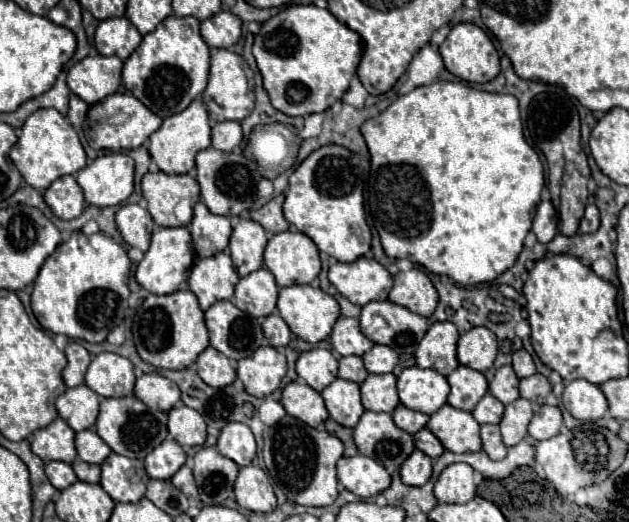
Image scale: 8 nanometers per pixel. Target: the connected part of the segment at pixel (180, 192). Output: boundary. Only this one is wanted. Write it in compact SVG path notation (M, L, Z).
M159 171L159 173L147 173L147 175L143 177L143 181L141 181L141 189L143 189L143 197L145 197L147 203L149 203L147 209L149 209L151 217L153 217L155 223L161 227L186 226L177 221L177 217L175 217L175 213L173 213L175 205L177 205L181 199L189 199L191 203L197 203L197 201L199 201L199 183L197 183L191 175L167 175L167 173L163 173L163 171Z

